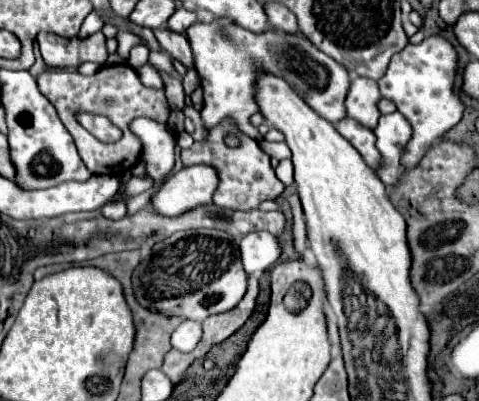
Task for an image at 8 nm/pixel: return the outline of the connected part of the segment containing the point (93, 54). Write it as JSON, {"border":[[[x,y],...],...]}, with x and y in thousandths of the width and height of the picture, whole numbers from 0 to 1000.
{"border":[[[81,82],[77,107],[98,167],[161,167],[173,152],[219,162],[228,142],[228,132],[219,137],[215,82],[194,82],[177,102],[161,92],[123,92],[115,82]]]}

